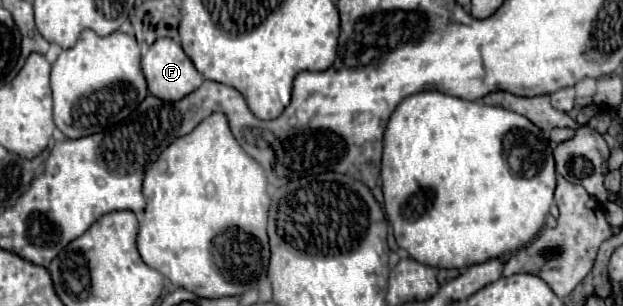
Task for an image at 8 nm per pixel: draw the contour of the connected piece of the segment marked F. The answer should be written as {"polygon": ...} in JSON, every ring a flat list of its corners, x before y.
{"polygon":[[158,39,148,49,148,53,142,57,142,71,148,81,148,91,162,101,180,101,184,95,190,95,192,91,196,91,204,81,204,77,192,65,190,57,172,39]]}

